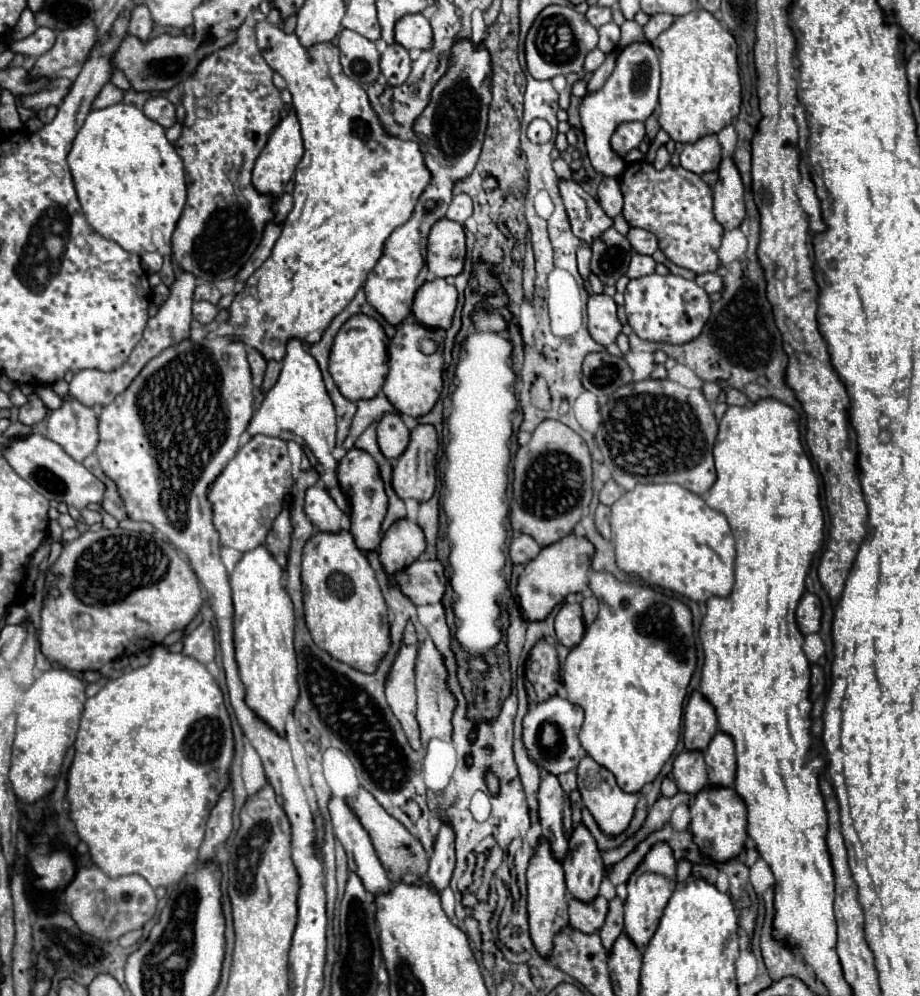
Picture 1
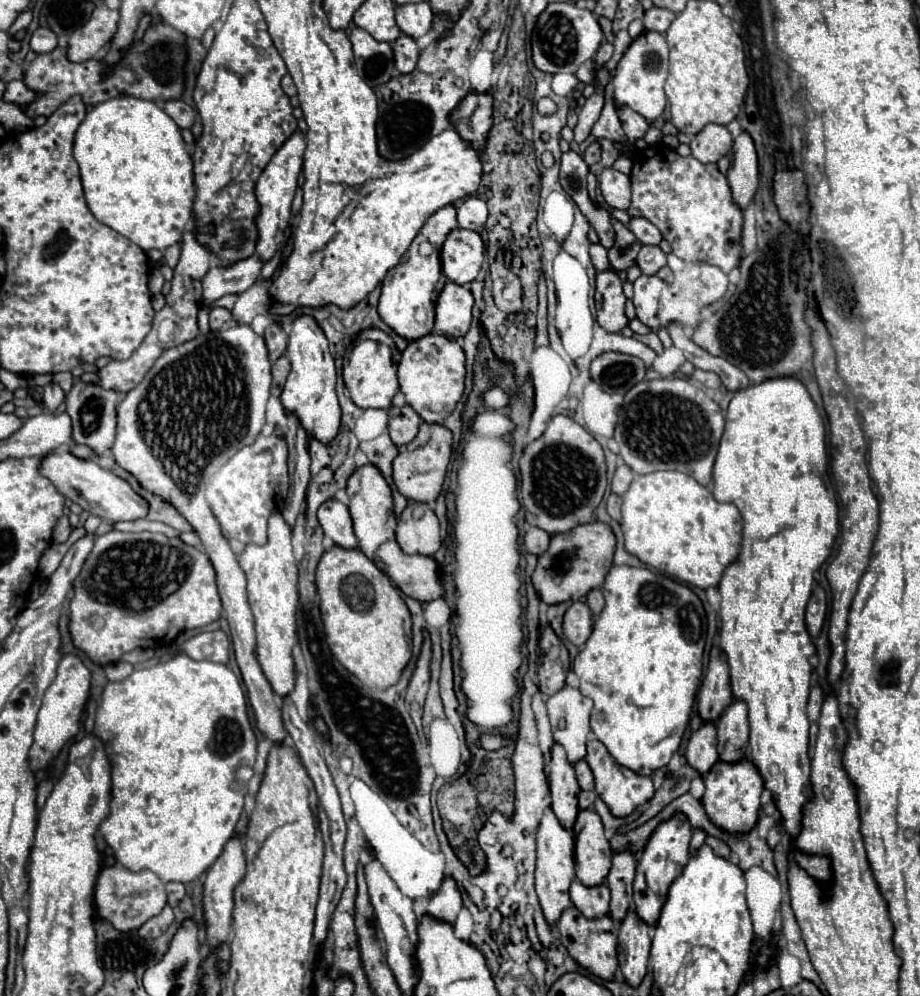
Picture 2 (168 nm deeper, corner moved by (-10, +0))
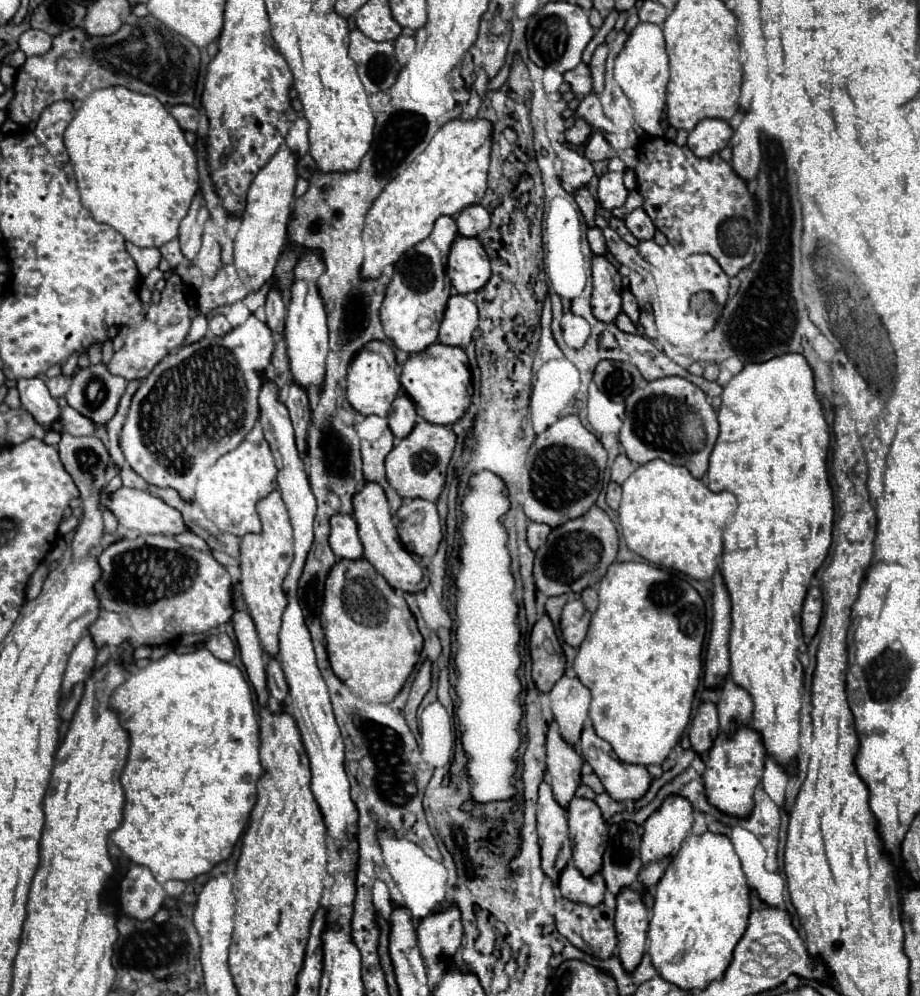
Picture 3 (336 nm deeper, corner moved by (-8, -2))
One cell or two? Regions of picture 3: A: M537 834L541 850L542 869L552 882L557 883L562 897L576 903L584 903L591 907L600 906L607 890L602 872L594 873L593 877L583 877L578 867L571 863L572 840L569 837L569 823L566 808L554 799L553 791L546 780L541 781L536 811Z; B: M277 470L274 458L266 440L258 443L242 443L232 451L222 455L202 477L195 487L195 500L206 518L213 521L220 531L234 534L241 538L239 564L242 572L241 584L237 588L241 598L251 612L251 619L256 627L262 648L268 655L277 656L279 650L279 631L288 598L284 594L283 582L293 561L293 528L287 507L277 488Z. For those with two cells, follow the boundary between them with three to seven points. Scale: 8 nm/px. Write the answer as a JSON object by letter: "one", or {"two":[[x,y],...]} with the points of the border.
{"A":{"two":[[570,863],[559,873],[557,882]]},"B":{"two":[[276,488],[268,492],[255,505],[260,521],[259,531],[247,532],[241,538]]}}

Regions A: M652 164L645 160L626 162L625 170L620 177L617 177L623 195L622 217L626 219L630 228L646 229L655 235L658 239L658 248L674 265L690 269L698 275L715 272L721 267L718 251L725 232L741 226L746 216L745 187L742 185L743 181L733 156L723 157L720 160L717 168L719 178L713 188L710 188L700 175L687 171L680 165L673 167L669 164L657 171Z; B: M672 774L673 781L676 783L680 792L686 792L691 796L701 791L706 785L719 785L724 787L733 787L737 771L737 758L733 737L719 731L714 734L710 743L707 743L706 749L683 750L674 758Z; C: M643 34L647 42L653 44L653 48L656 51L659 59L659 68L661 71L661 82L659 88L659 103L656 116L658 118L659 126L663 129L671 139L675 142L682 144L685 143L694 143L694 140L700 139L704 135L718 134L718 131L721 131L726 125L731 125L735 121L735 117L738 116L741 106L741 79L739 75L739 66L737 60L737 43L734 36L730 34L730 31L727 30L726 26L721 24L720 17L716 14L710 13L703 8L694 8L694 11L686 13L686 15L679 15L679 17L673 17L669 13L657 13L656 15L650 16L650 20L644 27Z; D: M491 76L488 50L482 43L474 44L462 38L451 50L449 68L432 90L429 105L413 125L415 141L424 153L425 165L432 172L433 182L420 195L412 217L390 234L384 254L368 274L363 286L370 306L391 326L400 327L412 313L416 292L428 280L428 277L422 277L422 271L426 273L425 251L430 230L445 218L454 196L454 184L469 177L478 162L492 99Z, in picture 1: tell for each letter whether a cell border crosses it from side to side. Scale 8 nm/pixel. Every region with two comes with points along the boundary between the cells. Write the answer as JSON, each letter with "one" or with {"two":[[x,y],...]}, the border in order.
{"A":{"two":[[713,188],[713,215],[724,232]]},"B":{"two":[[703,752],[703,761],[709,783]]},"C":{"two":[[675,17],[664,30],[653,43]]},"D":"one"}

